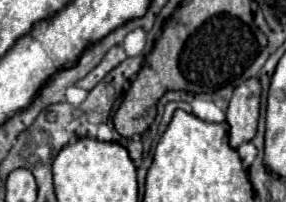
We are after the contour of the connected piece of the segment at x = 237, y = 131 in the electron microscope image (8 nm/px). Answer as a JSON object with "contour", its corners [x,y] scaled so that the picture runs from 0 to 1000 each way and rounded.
{"contour":[[[871,386],[815,446],[815,485],[794,535],[794,614],[801,713],[822,743],[892,673],[906,584],[906,475],[913,416],[899,386]]]}

